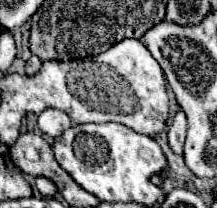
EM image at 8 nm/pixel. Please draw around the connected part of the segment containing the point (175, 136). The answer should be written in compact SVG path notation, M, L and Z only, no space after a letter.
M179 109L177 115L173 117L167 135L169 135L169 147L175 155L183 155L183 143L185 143L185 129L187 129L187 119L185 113Z

